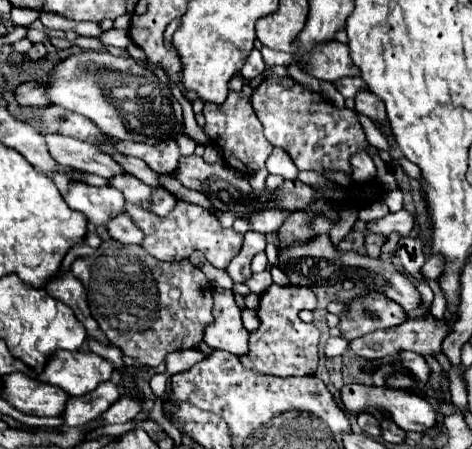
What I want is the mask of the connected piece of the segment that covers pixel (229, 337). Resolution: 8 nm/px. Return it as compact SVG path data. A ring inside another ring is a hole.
M217 286L213 292L213 298L215 298L215 306L213 306L215 322L207 326L203 342L211 350L225 350L235 356L247 354L249 332L241 322L241 310L235 304L233 292Z

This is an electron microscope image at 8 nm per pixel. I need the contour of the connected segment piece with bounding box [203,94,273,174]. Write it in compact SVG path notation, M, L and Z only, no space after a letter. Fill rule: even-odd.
M231 94L231 98L221 106L221 112L223 114L211 114L211 104L207 104L207 110L203 110L203 114L207 118L205 134L209 138L213 136L215 144L219 144L223 160L241 174L253 174L255 170L265 168L265 160L273 152L273 146L265 140L263 126L257 120L257 114L255 114L251 102L245 98L235 98Z

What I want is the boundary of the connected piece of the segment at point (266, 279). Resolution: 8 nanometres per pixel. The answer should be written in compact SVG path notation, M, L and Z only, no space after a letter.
M263 272L261 276L257 276L257 280L247 280L247 286L251 288L251 292L255 292L255 294L263 294L269 286L273 284L273 280L271 280L271 274L269 272Z

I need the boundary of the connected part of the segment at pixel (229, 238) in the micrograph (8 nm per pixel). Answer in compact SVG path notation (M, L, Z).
M125 204L125 212L131 216L133 224L145 234L141 246L153 254L157 260L165 260L165 262L179 262L191 256L191 252L201 252L215 268L225 270L229 260L233 260L239 250L241 250L241 242L243 242L243 234L235 232L233 228L223 228L219 224L219 220L205 210L205 220L201 218L201 212L197 206L193 204L177 204L169 216L165 218L157 218L155 214L149 214L149 210L143 210L141 206L133 206L133 204Z

